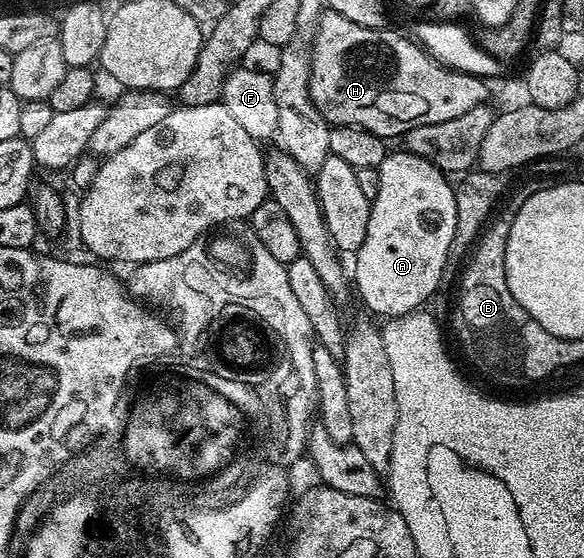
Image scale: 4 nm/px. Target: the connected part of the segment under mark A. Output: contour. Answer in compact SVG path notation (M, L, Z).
M398 149L388 152L377 171L377 195L380 198L370 204L367 235L354 256L353 285L371 312L387 317L386 319L394 319L424 306L442 286L443 266L446 264L455 235L458 203L454 184L449 183L450 178L446 172L441 171L433 162L410 151Z

